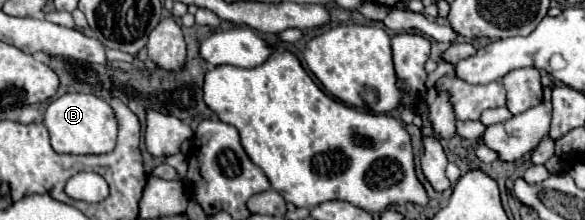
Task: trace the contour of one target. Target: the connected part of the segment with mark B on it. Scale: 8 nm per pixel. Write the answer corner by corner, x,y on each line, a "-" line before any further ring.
66,93
52,101
44,115
44,125
50,131
52,149
56,153
72,153
72,155
90,155
90,153
110,153
116,145
116,119
112,107
92,95
92,93

